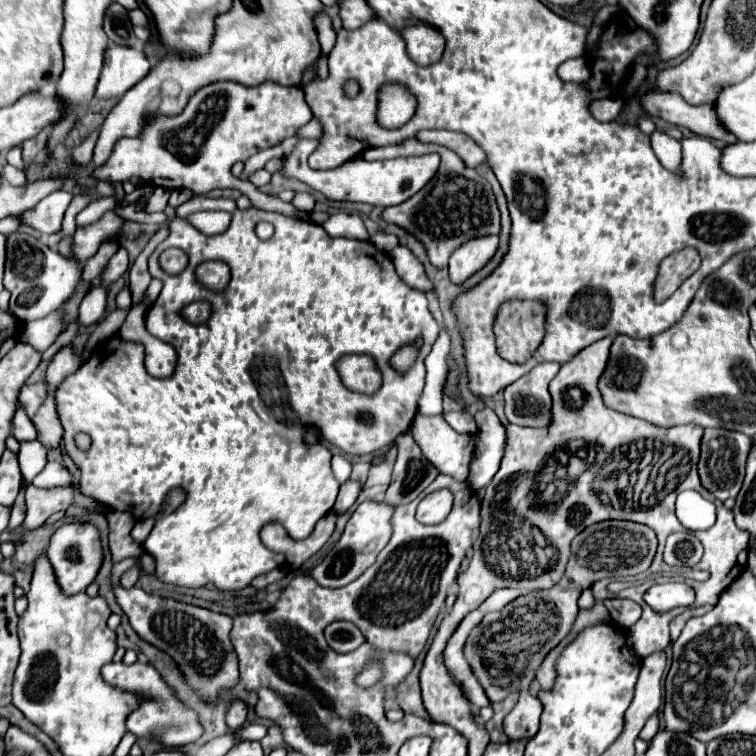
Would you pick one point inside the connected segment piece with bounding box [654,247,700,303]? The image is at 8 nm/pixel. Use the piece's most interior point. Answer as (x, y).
(679, 266)

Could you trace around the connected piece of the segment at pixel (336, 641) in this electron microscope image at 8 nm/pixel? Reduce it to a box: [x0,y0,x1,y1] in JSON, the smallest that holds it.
[326,621,364,653]

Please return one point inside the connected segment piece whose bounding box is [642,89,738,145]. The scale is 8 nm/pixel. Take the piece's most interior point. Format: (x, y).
(702, 120)

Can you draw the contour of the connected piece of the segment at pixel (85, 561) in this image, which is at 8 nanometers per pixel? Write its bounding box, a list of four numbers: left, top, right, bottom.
[48,521,104,595]

